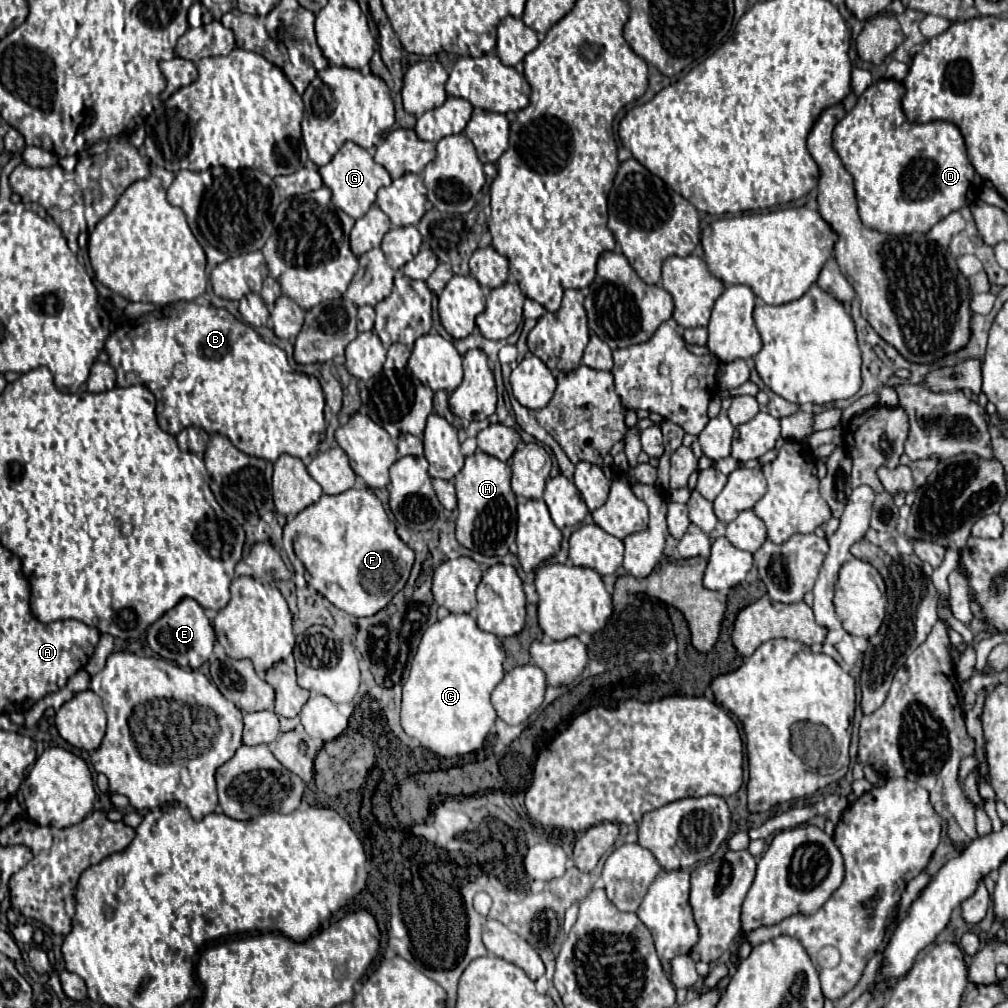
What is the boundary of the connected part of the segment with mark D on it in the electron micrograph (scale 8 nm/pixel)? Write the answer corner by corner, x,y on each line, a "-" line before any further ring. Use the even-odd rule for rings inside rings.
894,79
876,81
860,95
854,109
834,129
834,149
848,173
854,177
862,223
890,235
930,231
934,223
944,219
948,213
968,205
978,195
982,185
982,179
968,161
966,143
958,127
946,121
910,123
902,111
902,83

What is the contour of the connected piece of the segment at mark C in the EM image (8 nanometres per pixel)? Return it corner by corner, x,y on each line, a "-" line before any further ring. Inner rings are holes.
450,613
430,625
422,635
402,693
402,727
406,735
418,739
422,747
440,757
466,755
480,749
496,721
490,693
504,677
502,663
502,641
492,633
480,631
472,615

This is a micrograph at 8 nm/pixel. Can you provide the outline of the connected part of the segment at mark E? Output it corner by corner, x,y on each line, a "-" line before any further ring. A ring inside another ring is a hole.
190,597
182,599
174,609
166,611
156,623
148,627
148,637
146,637
150,649
158,653
160,657
168,661
176,661
182,667
198,669
204,661
208,661
212,647
214,647
214,629
212,623
208,621
204,609

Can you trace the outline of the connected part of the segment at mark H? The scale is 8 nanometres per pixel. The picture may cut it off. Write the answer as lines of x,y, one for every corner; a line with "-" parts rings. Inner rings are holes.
476,451
466,457
462,471
456,475
456,495
458,495
458,519
456,519
456,539
460,545
482,553
504,557
510,553
510,545
516,539
516,495
510,487
512,469
508,463

